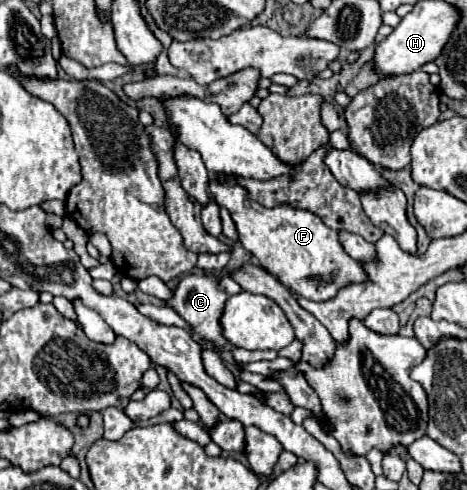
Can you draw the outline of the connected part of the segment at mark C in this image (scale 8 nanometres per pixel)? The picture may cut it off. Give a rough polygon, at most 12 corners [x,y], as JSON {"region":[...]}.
{"region":[[207,274],[181,278],[167,302],[203,348],[233,346],[219,318],[227,294]]}

